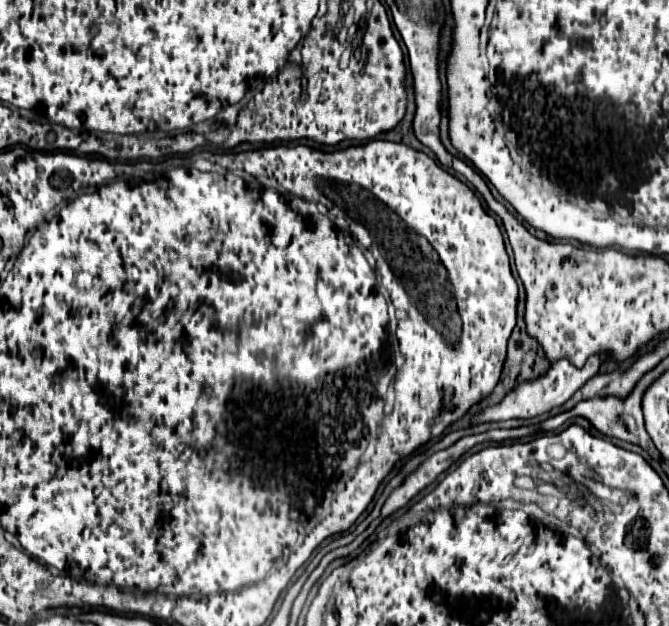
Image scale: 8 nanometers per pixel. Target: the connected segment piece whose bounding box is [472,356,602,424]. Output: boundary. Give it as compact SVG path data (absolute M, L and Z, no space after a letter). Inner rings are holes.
M594 356L594 358L590 358L590 360L584 364L584 368L578 370L578 368L572 366L566 358L564 358L564 360L558 360L558 362L554 362L554 364L550 366L550 370L548 370L544 376L540 376L538 380L520 384L516 390L512 390L510 394L506 394L506 398L504 398L500 404L482 410L482 412L472 420L472 424L480 424L480 422L500 422L500 420L510 420L510 418L534 418L534 416L544 414L544 412L548 412L548 410L552 410L552 408L556 408L556 406L562 406L568 398L574 396L574 392L576 392L586 380L590 380L590 378L598 372L600 364L602 364L600 358Z

